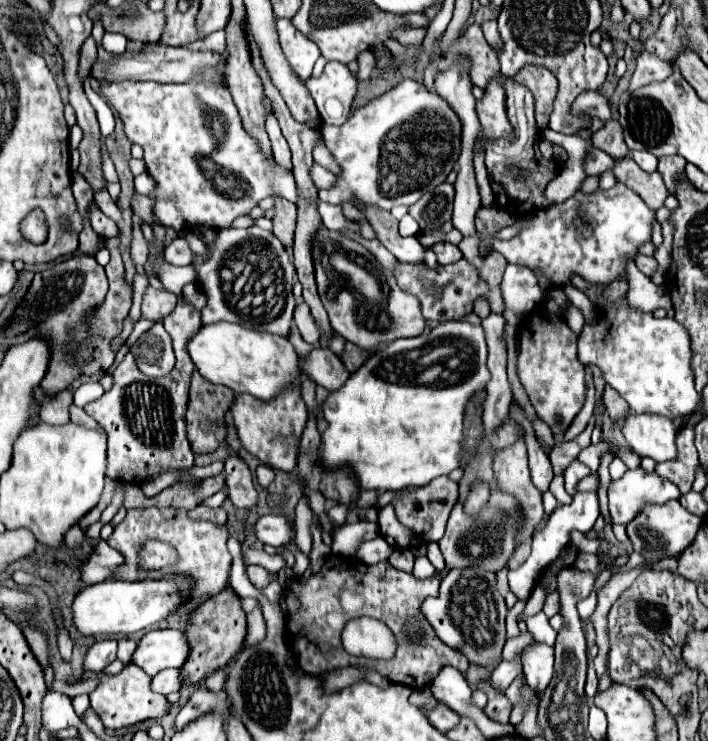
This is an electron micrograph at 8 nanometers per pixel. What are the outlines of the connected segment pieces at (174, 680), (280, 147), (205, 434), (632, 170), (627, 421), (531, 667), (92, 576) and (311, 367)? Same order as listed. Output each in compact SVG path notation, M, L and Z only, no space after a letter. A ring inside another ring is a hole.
M162 670L152 678L152 690L158 694L170 694L180 690L180 670Z
M274 116L268 118L266 122L266 130L268 130L268 136L270 136L270 142L272 142L272 150L274 150L274 160L284 166L286 170L292 170L292 162L290 162L290 148L288 148L288 142L286 138L282 136L280 132L280 126L276 122Z
M198 372L192 374L192 384L190 384L190 400L188 400L188 412L186 412L186 422L188 422L188 440L192 444L194 452L212 452L220 446L220 442L226 436L226 424L224 424L224 414L230 408L230 402L234 398L234 392L226 386L212 384L204 380Z
M624 156L616 158L612 172L616 180L634 190L646 202L648 208L658 210L664 204L668 192L666 186L662 184L662 176L658 171L646 172L630 156Z
M630 410L622 420L622 434L628 446L638 456L650 456L656 462L666 462L676 456L676 432L674 424L660 414L636 414Z
M538 642L530 644L524 650L524 676L528 686L542 696L554 678L554 648Z
M100 540L94 550L88 554L88 558L80 564L80 574L84 584L98 584L110 576L110 572L122 564L122 554L114 548L110 548L104 540Z
M314 348L308 356L300 358L300 370L326 390L340 388L342 382L350 376L348 372L344 372L338 356L328 348Z

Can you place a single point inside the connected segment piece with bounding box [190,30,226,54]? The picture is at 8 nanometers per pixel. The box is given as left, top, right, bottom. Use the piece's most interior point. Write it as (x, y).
(217, 41)

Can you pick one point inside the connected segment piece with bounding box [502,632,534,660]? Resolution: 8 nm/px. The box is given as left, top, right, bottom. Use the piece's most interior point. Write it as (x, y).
(514, 645)

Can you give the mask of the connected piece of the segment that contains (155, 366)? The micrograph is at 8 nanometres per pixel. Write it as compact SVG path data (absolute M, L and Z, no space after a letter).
M156 322L148 332L144 332L130 346L130 352L136 358L138 370L148 376L164 376L174 368L172 340L162 322Z

